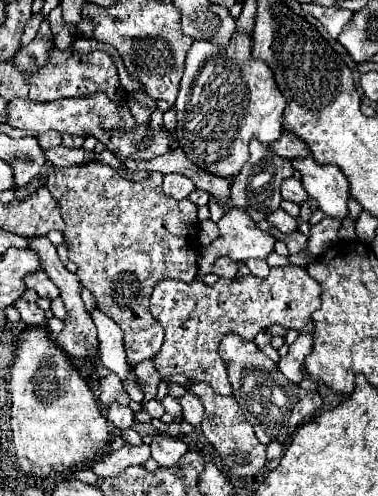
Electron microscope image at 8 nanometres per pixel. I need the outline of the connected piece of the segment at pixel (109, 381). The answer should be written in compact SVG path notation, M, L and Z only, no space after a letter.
M109 374L109 376L105 376L103 380L101 380L101 388L99 388L99 400L101 400L101 404L107 408L111 402L119 402L119 404L125 404L125 406L129 406L129 394L125 392L125 388L123 388L123 382L119 380L119 376L117 374Z

